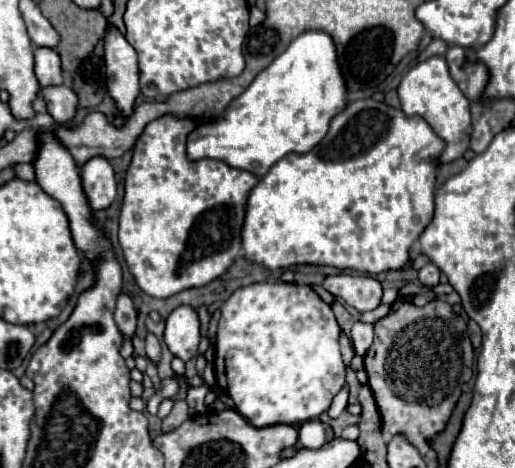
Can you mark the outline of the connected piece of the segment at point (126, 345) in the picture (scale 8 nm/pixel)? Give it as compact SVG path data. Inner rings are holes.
M120 295L118 297L118 303L116 303L116 311L114 311L114 321L122 333L122 347L120 347L120 353L122 357L130 357L132 351L134 351L134 345L132 345L132 337L134 337L134 331L137 328L137 312L132 305L132 299L128 295Z

